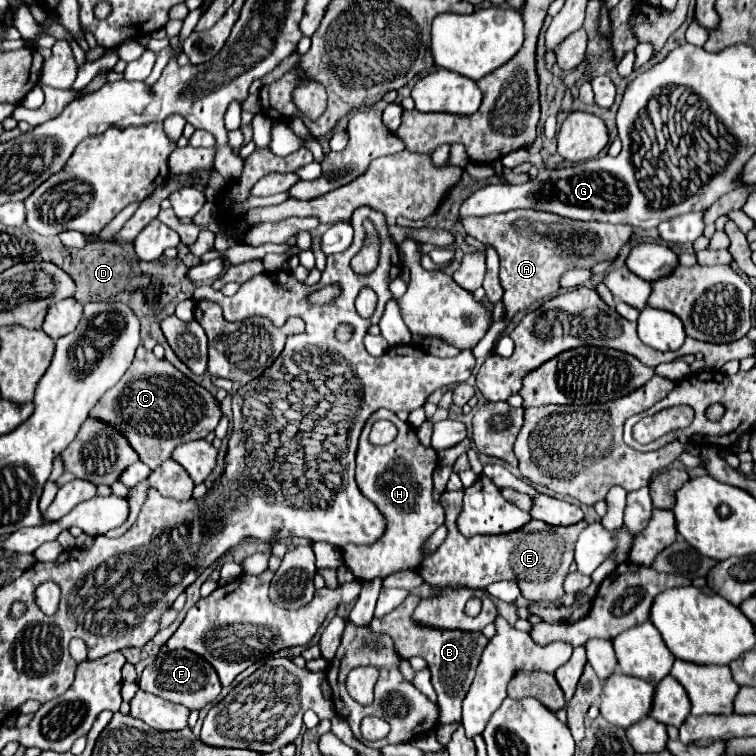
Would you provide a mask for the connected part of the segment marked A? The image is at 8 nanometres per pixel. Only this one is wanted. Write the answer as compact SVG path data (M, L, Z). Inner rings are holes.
M532 208L510 210L486 218L466 218L462 224L472 238L492 246L500 256L500 284L504 288L502 300L506 304L508 318L514 318L522 310L536 310L557 295L560 290L558 280L566 270L592 268L598 262L616 258L618 250L632 236L632 228L628 224L578 222Z

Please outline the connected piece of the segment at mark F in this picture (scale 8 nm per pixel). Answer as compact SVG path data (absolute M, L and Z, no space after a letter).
M184 648L160 654L150 666L144 668L138 686L150 694L156 694L174 704L182 704L190 710L202 710L206 704L214 702L222 690L218 674L214 672L212 664L206 662L202 656Z

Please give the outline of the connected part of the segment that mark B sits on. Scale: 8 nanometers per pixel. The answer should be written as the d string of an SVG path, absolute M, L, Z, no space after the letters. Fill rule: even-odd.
M410 594L396 610L392 610L390 614L382 618L374 618L370 622L370 628L374 632L390 634L402 658L420 656L428 662L428 668L432 672L432 686L438 694L438 708L440 708L436 726L440 728L446 724L456 724L460 722L460 716L462 716L462 696L466 696L466 688L470 688L470 680L474 678L478 660L488 644L488 638L482 632L462 632L462 630L442 632L434 628L422 628L412 622L412 612L416 604L418 604L418 596Z

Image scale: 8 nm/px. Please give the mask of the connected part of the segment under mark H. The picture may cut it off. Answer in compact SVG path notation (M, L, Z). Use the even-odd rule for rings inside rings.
M378 410L368 422L376 420L390 420L394 426L398 426L398 436L392 444L374 446L368 440L370 426L362 430L356 452L356 482L360 492L372 500L386 518L386 530L374 544L342 546L344 564L358 580L366 582L374 578L386 578L400 570L418 570L422 564L422 544L436 532L438 526L444 524L444 508L432 500L432 472L438 466L436 450L422 446L416 430L408 422L398 420L394 412Z

